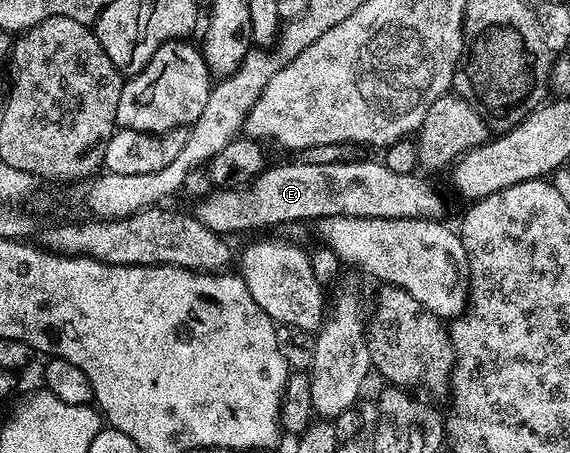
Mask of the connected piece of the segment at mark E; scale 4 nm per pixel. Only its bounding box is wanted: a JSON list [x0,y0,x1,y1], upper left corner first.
[195,159,445,234]

